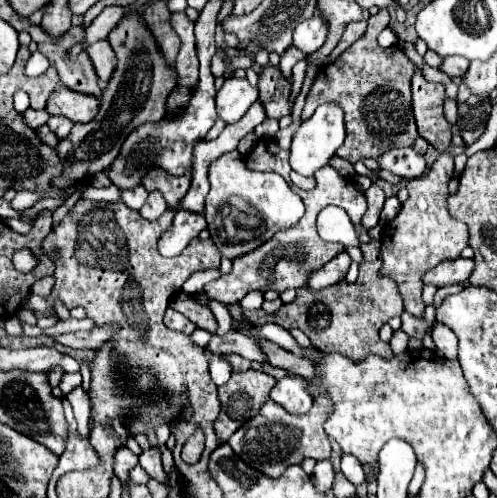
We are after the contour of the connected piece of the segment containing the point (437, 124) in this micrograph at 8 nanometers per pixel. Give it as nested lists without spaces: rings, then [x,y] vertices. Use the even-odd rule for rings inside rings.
[[[416,68],[412,76],[412,110],[418,126],[418,134],[428,140],[438,152],[450,146],[452,130],[444,118],[442,106],[446,98],[446,86],[440,82],[430,82],[424,78],[422,70]]]

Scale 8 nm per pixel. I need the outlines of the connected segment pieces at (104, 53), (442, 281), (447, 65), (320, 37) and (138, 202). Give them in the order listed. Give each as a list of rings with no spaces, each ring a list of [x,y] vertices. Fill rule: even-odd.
[[[98,40],[88,46],[88,56],[94,64],[94,70],[100,78],[100,84],[104,86],[108,82],[108,76],[112,76],[112,68],[116,66],[116,56],[108,44],[108,40]]]
[[[458,258],[452,262],[440,262],[438,266],[426,270],[426,274],[422,276],[422,282],[434,284],[438,288],[450,286],[450,284],[460,284],[460,282],[468,280],[472,268],[474,268],[474,260],[466,260],[466,258]]]
[[[446,56],[440,64],[440,68],[444,74],[448,74],[450,78],[454,76],[464,76],[464,72],[468,70],[468,60],[464,60],[462,56]]]
[[[318,16],[302,20],[294,30],[294,46],[304,54],[316,52],[324,44],[324,40],[326,40],[326,24]]]
[[[144,186],[132,188],[132,190],[122,190],[122,202],[132,210],[140,210],[146,204],[146,198],[148,198],[148,192]]]

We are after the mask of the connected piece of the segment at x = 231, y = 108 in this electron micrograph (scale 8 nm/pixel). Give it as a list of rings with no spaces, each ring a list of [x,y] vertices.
[[[228,78],[216,94],[218,118],[222,118],[226,124],[238,122],[256,100],[258,88],[246,78]]]

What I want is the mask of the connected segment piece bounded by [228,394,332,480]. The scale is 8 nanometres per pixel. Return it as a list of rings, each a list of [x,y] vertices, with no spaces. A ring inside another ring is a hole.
[[[328,394],[314,398],[312,410],[302,416],[294,416],[286,412],[282,406],[278,406],[276,402],[268,400],[258,416],[244,422],[236,430],[236,434],[230,436],[228,444],[232,446],[234,454],[240,456],[240,460],[246,462],[250,468],[256,468],[260,474],[276,480],[282,476],[282,472],[288,466],[302,464],[302,460],[306,458],[314,458],[314,460],[330,458],[332,452],[330,436],[324,430],[324,422],[328,420],[330,414],[332,414],[332,400]]]

